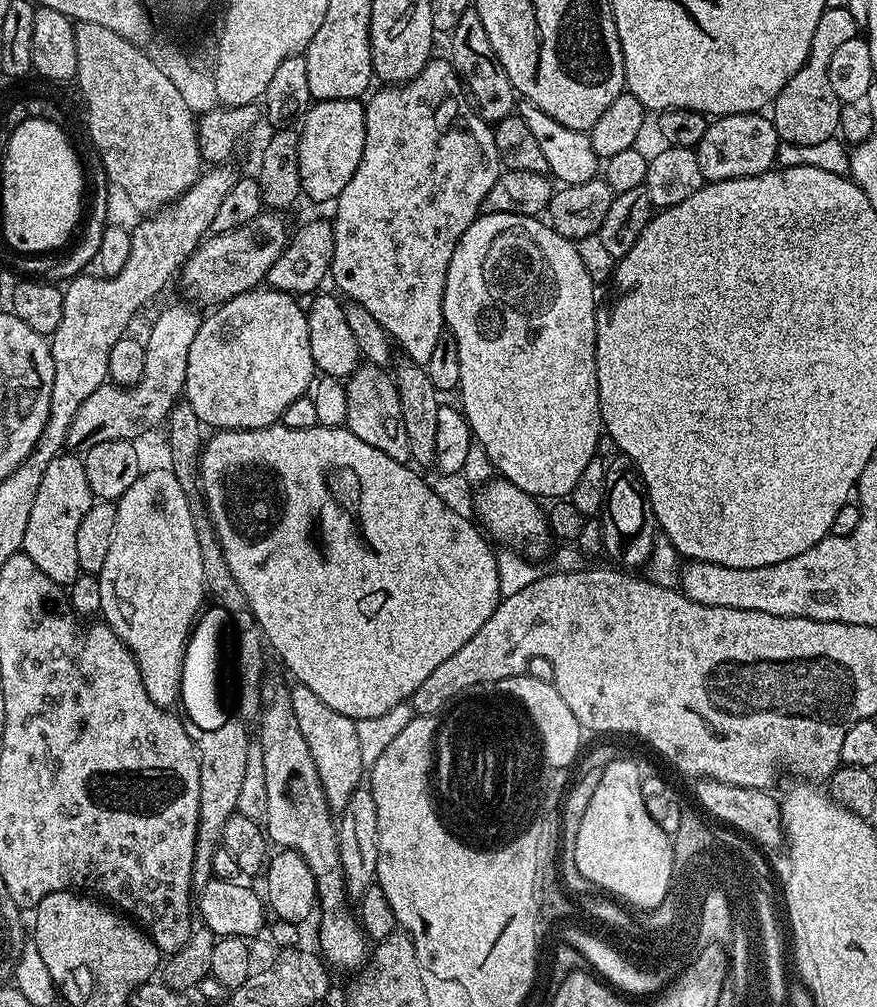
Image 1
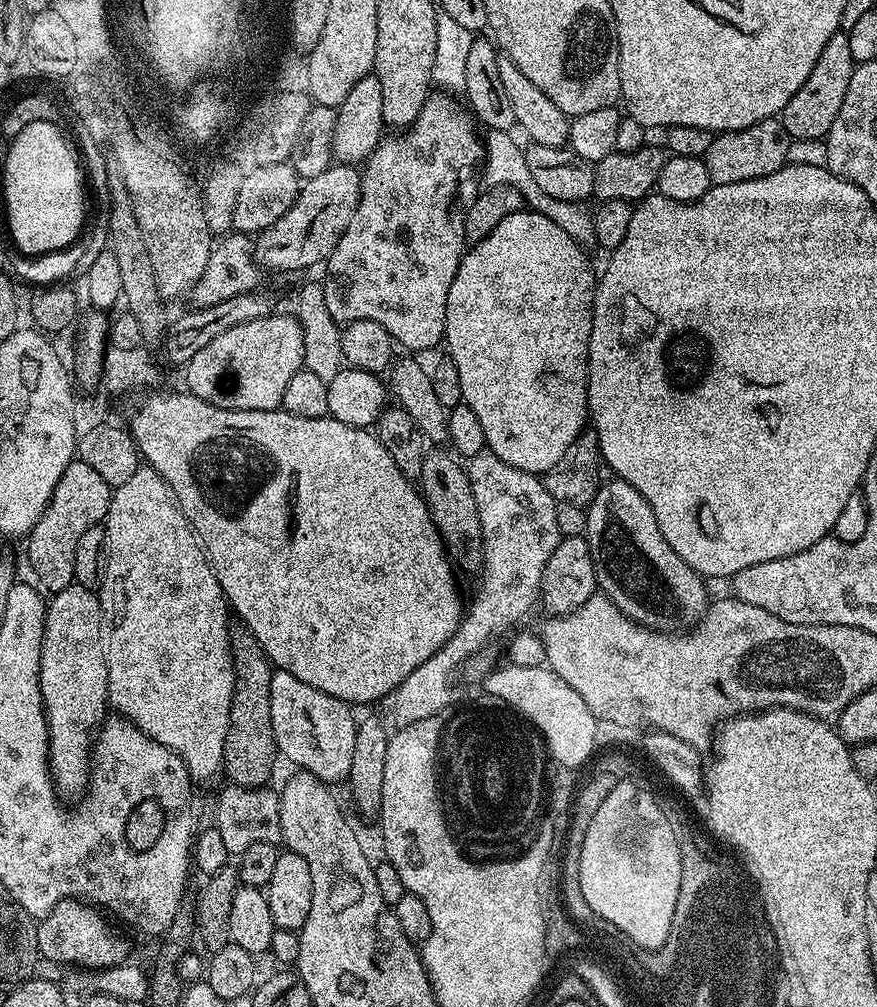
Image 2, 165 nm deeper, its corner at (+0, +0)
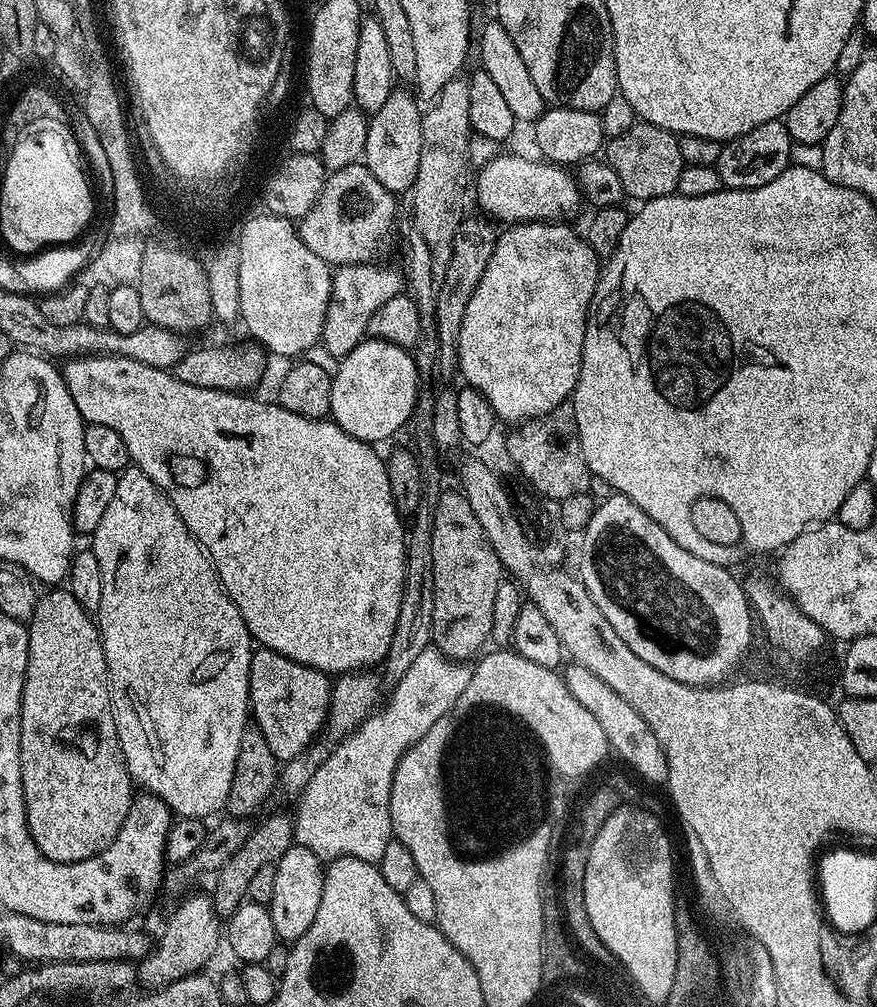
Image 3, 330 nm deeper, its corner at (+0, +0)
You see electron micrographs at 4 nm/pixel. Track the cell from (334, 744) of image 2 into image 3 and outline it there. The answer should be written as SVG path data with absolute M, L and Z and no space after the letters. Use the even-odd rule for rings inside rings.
M257 647L250 662L248 699L255 727L266 738L277 761L302 754L321 733L331 702L332 684L323 672L302 666L269 648Z

